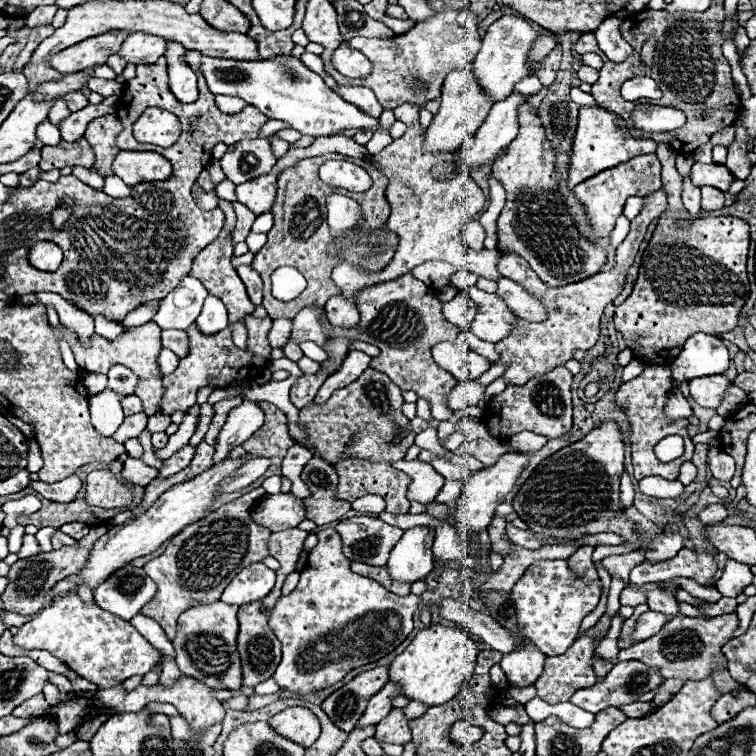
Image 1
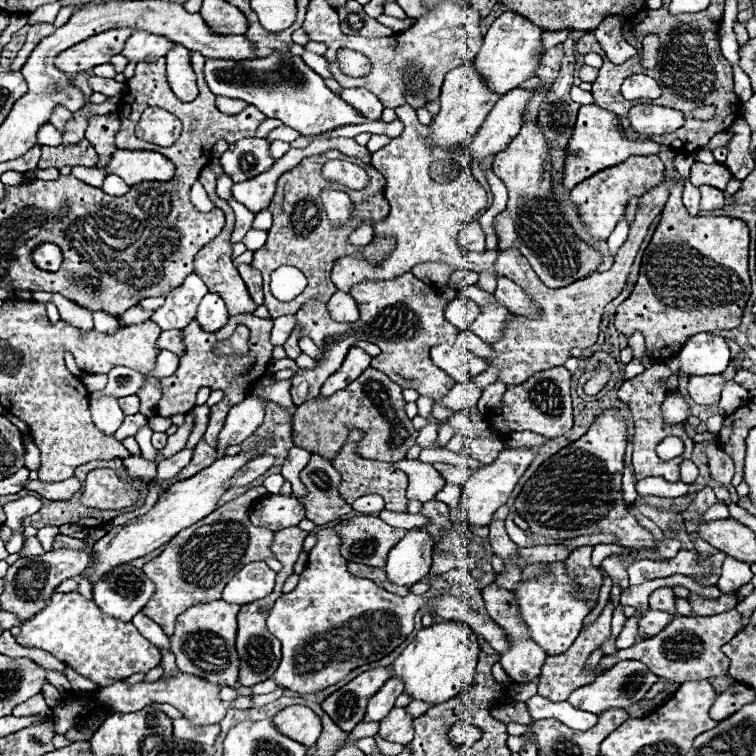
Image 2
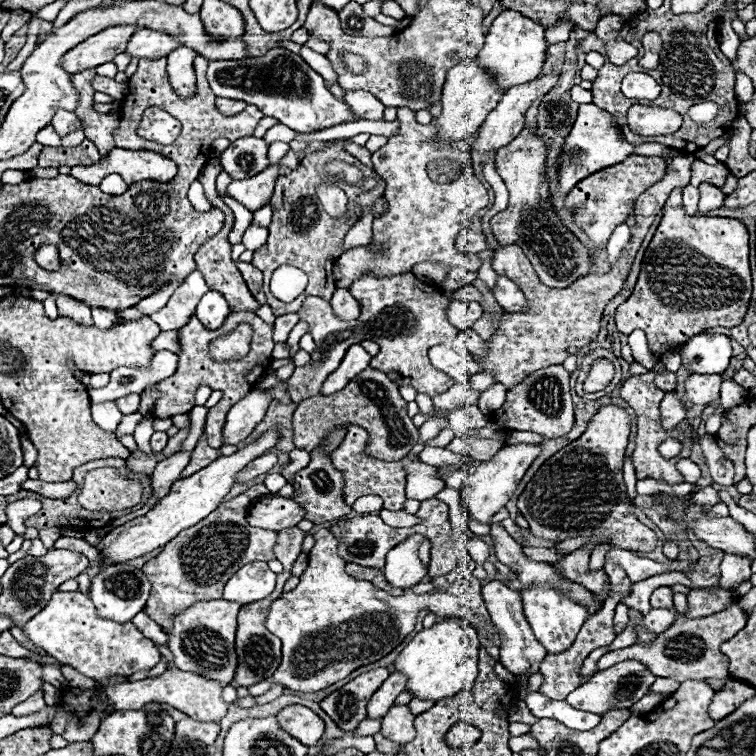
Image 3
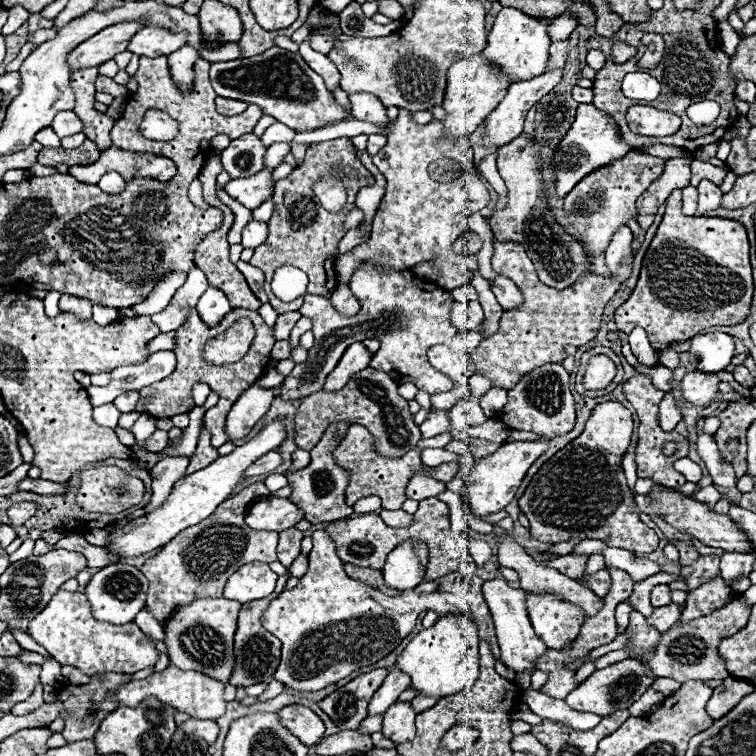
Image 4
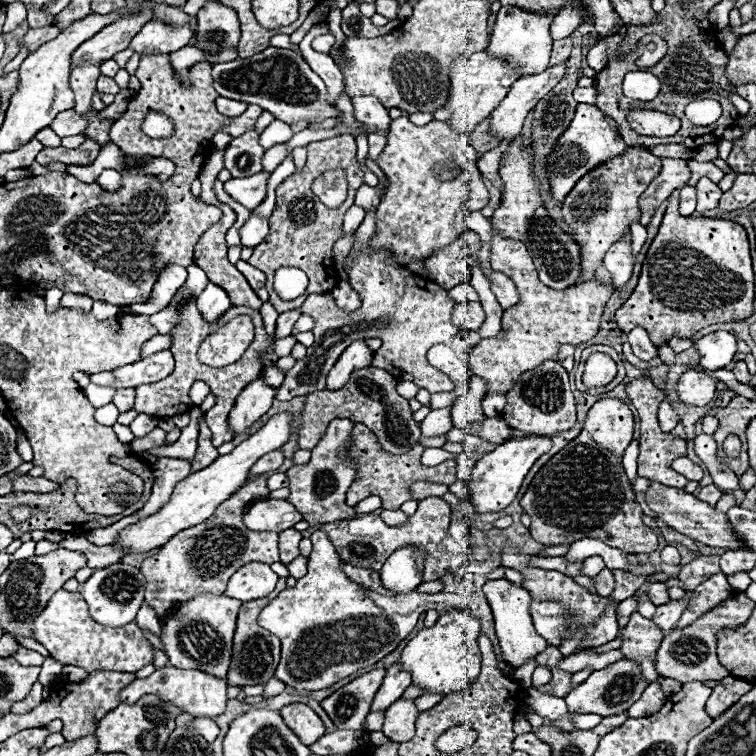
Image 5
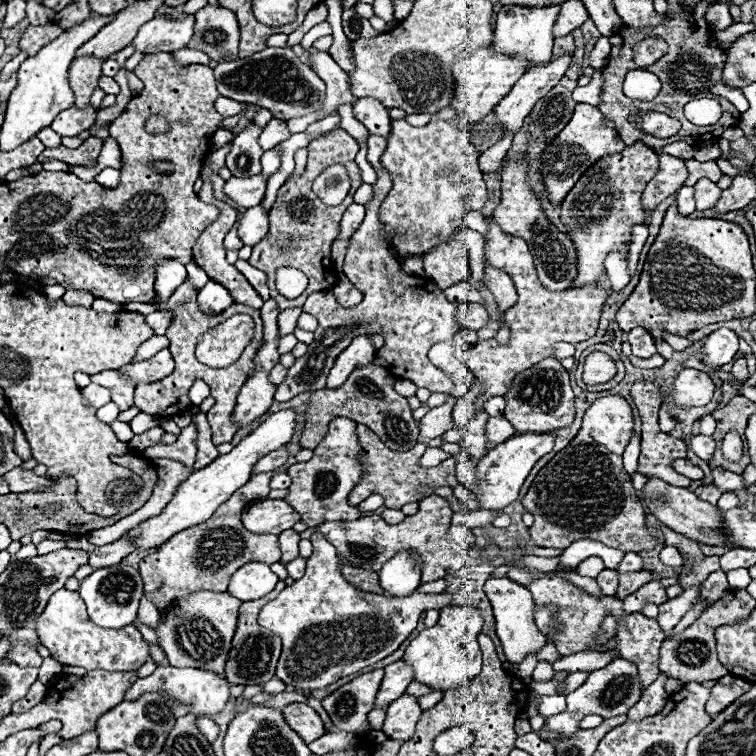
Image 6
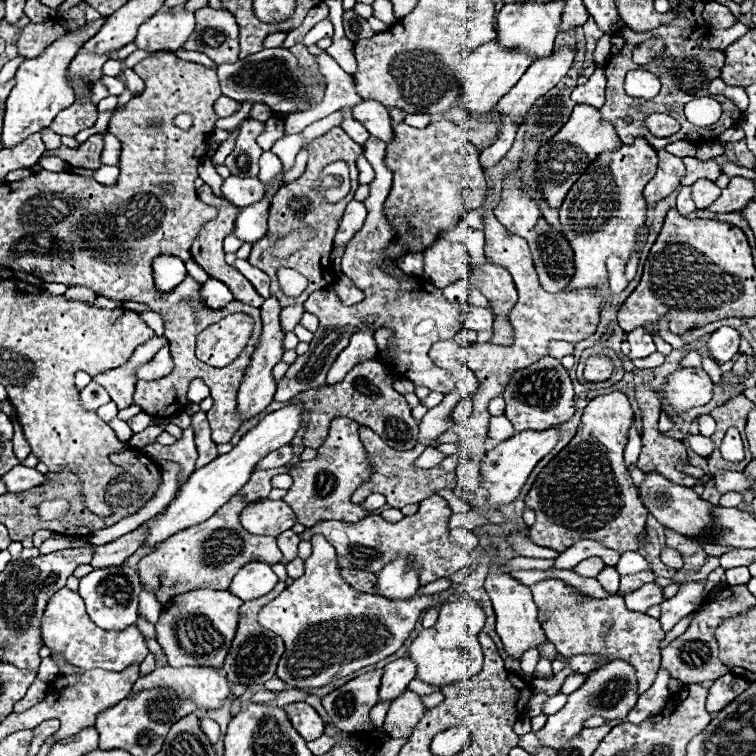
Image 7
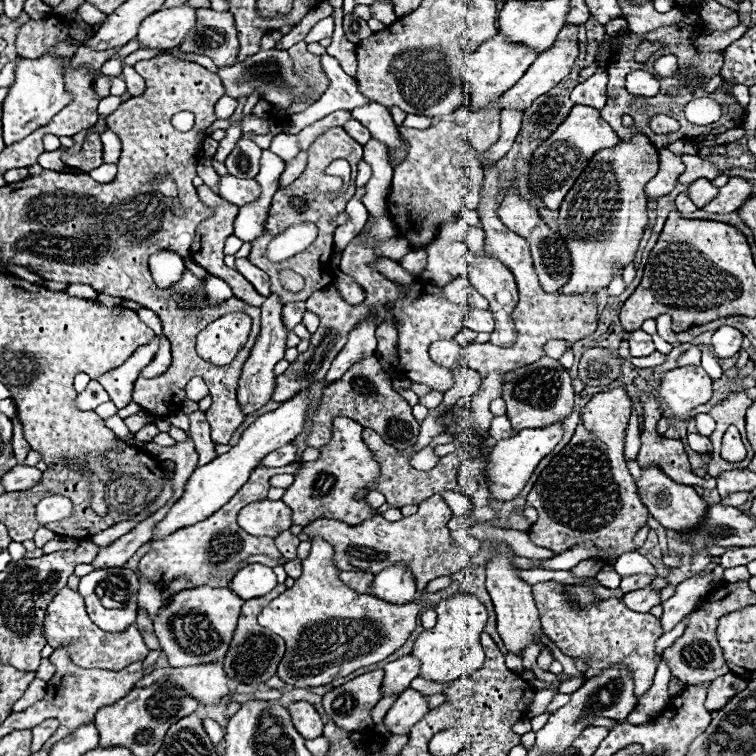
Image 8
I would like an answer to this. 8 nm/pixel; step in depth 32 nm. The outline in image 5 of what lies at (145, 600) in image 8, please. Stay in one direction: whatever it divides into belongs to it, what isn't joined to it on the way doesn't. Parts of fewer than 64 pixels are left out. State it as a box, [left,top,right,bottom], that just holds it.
[136,602,160,638]

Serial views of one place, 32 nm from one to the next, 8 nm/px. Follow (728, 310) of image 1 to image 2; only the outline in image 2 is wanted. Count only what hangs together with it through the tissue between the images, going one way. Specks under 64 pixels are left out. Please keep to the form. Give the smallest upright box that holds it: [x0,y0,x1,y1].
[614,146,750,364]

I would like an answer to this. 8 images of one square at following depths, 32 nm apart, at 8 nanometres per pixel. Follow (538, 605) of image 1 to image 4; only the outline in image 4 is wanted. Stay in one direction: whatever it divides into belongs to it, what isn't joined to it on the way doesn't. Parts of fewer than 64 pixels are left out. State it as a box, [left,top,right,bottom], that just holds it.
[526,592,584,650]

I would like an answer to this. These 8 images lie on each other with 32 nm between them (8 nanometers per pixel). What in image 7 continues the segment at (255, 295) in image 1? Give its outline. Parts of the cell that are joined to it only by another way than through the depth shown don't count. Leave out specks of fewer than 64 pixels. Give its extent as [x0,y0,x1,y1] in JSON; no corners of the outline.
[234,260,270,298]

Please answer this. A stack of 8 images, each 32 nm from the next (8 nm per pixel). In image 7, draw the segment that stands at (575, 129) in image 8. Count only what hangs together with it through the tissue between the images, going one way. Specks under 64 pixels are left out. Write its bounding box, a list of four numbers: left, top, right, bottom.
[536,104,622,208]

